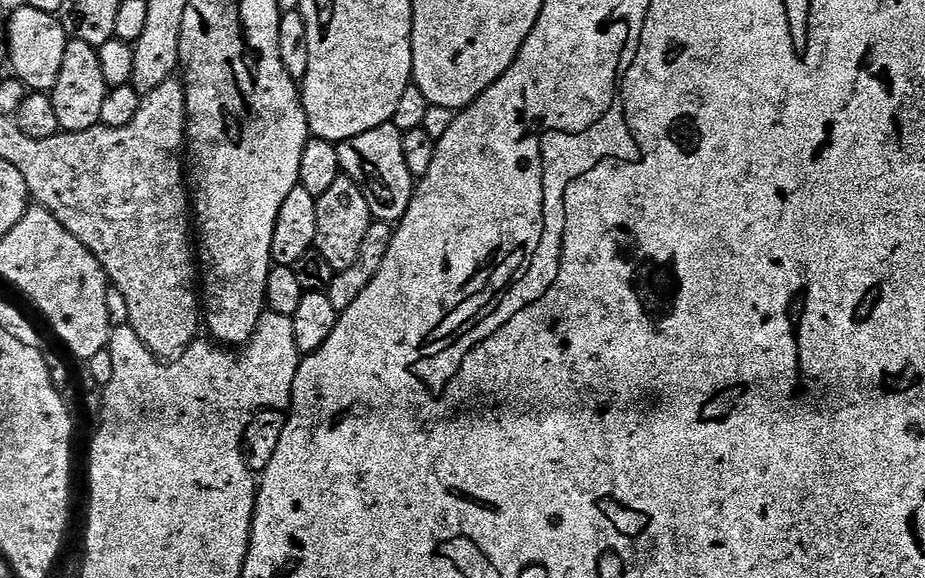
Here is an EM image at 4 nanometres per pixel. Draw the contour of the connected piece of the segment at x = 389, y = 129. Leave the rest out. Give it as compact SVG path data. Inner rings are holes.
M389 122L336 144L341 173L349 176L364 191L373 221L395 225L404 217L412 201L414 178L410 166L406 166L403 141L404 133Z

